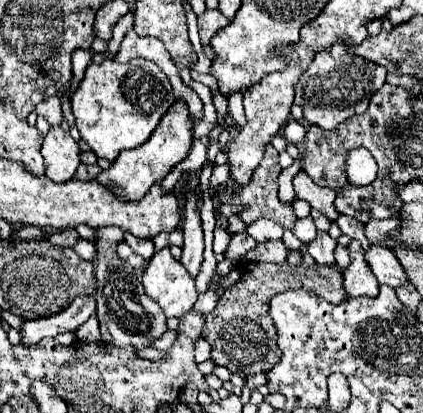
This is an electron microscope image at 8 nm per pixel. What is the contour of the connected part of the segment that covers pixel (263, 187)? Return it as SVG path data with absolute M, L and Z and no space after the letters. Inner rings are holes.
M268 143L268 145L266 145L266 155L264 155L264 159L262 159L258 171L254 173L254 179L252 179L248 185L244 185L244 187L236 187L236 189L232 189L232 191L224 191L224 193L220 195L222 203L244 205L246 211L240 213L240 219L242 219L246 225L250 225L250 223L254 223L254 221L258 221L258 219L262 219L262 217L268 217L268 219L280 223L284 229L292 229L294 223L296 223L296 215L294 215L294 211L292 211L292 205L282 205L280 199L278 199L278 173L280 173L280 171L282 171L282 169L280 169L280 165L278 165L278 151Z

